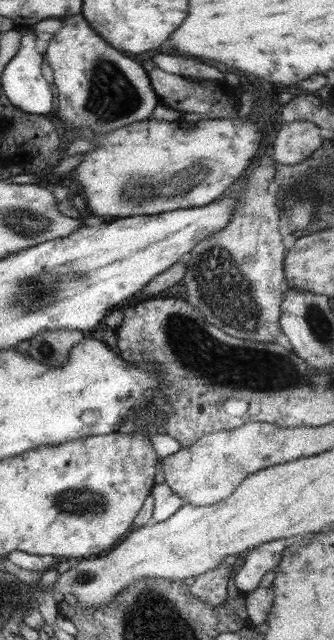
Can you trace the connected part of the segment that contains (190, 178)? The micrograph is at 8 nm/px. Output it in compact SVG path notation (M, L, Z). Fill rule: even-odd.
M237 115L226 119L187 122L179 118L172 123L150 117L110 132L95 134L96 150L85 155L72 171L72 181L86 197L87 209L100 217L134 217L158 215L167 211L202 207L220 199L236 183L261 145L261 126L252 118L242 121Z

